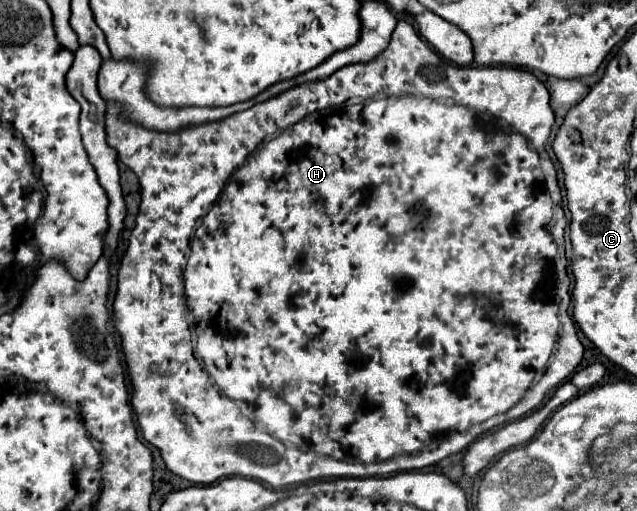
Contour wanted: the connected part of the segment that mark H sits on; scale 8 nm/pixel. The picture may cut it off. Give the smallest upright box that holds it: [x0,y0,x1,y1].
[106,20,584,488]

